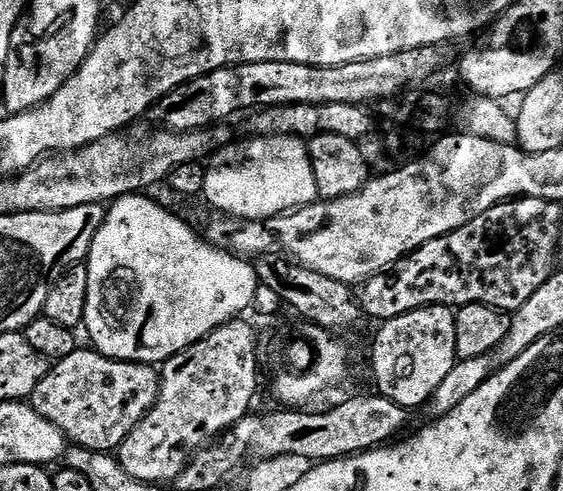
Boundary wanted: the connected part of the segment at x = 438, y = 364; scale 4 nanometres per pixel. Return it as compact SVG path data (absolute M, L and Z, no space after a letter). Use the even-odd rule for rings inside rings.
M438 304L412 310L402 317L404 325L400 325L400 329L392 329L392 325L383 322L388 326L388 349L384 349L384 353L400 353L400 361L396 361L396 369L400 369L400 373L392 373L392 377L388 377L388 385L380 388L379 392L404 410L412 411L415 405L423 406L429 400L433 390L446 379L453 367L456 357L456 315L449 306ZM404 353L424 353L424 357L420 357L424 365L412 365Z

